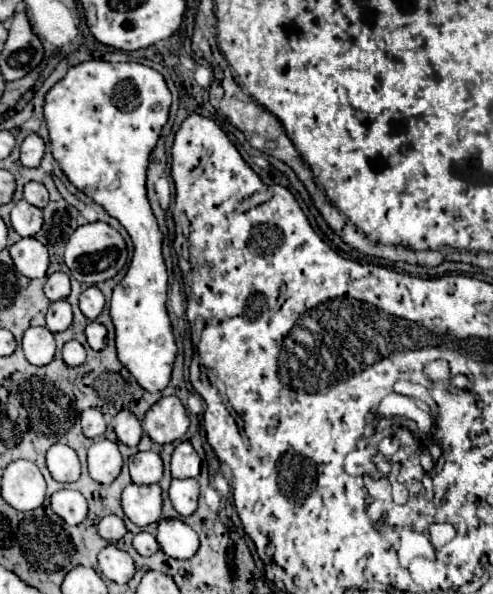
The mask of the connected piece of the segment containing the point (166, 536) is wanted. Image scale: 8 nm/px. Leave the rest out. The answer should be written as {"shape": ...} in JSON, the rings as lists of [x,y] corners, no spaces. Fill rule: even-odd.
{"shape":[[[160,520],[156,540],[170,558],[192,558],[198,550],[198,534],[182,520]]]}

